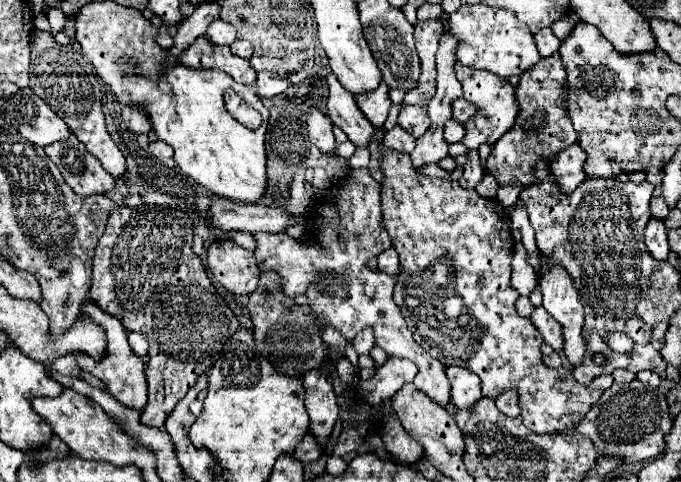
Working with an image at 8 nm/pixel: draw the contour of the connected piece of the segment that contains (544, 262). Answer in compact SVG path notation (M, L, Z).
M538 254L538 260L540 260L540 290L542 290L542 296L544 296L544 308L546 312L556 318L562 326L564 326L564 354L568 356L570 364L572 366L578 366L582 362L582 356L584 356L584 338L582 338L582 324L584 324L584 310L582 310L582 304L578 300L578 292L574 288L574 282L572 282L572 276L568 274L568 270L560 264L556 264L552 258L544 256L544 254Z

